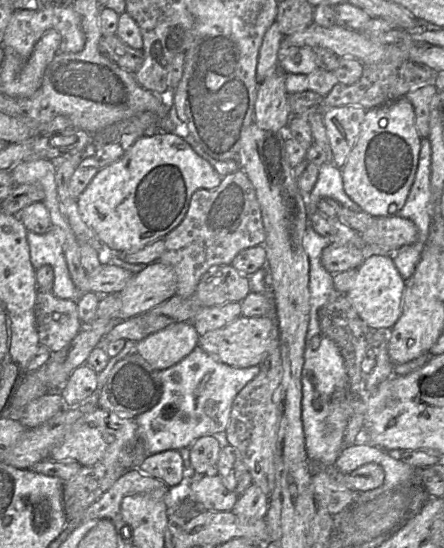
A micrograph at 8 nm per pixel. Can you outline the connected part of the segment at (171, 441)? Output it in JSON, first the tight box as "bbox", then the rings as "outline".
{"bbox":[135,346,260,480],"outline":[[[200,346],[177,364],[160,370],[162,394],[159,402],[135,418],[147,454],[178,450],[183,458],[185,479],[190,480],[195,475],[190,463],[190,446],[203,435],[225,433],[236,396],[259,372],[260,365],[236,368],[220,362]]]}

